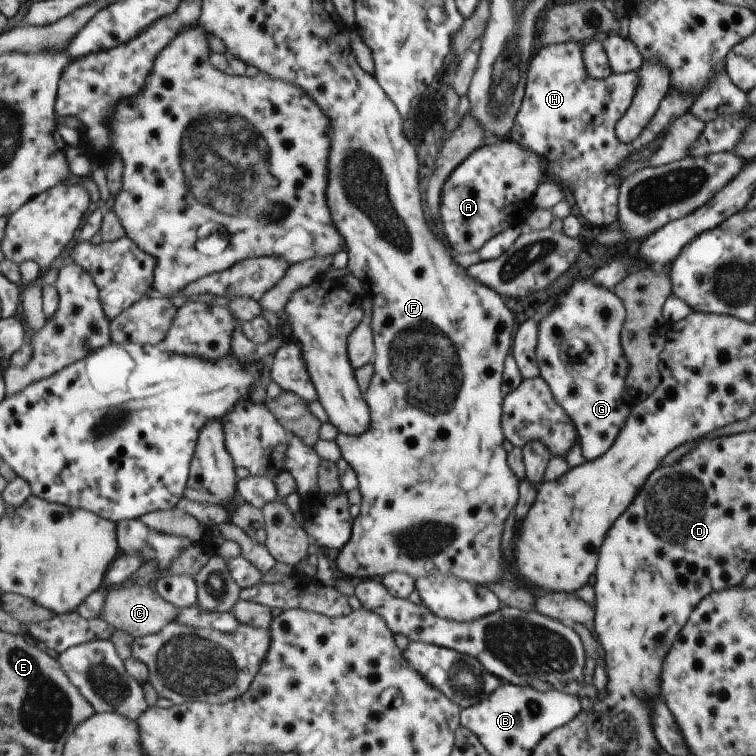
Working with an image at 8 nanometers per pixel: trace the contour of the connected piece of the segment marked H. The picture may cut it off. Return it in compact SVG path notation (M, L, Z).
M569 41L542 46L535 60L532 60L531 69L528 72L527 95L524 96L523 107L516 116L515 126L512 127L509 137L510 140L516 140L516 144L520 144L522 148L538 154L540 158L546 158L548 160L546 162L548 164L547 180L551 179L560 183L567 196L573 197L573 204L578 206L580 216L600 228L606 228L610 224L614 225L619 218L618 188L621 187L616 170L626 164L626 158L632 152L650 144L650 140L654 140L670 122L689 113L695 104L694 95L671 87L662 98L656 118L651 120L636 140L624 144L616 137L615 126L631 106L639 84L638 71L623 74L612 73L608 80L591 78L586 71L582 45L576 42Z

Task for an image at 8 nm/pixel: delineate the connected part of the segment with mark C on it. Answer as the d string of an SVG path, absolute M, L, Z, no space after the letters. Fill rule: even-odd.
M129 582L120 588L112 589L107 594L107 602L102 614L112 626L137 638L162 632L168 624L176 621L180 616L180 610L181 608L172 604L172 601L166 600L162 594L156 594L152 588Z

